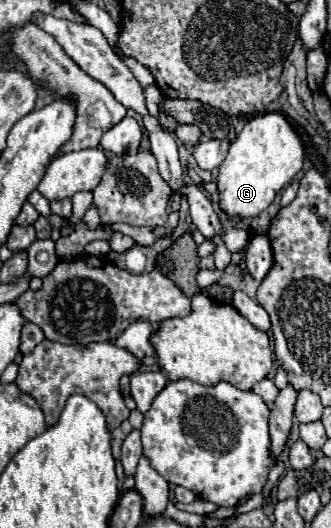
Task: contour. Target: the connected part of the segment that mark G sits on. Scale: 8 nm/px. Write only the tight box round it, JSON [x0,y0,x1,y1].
[219,112,303,218]

